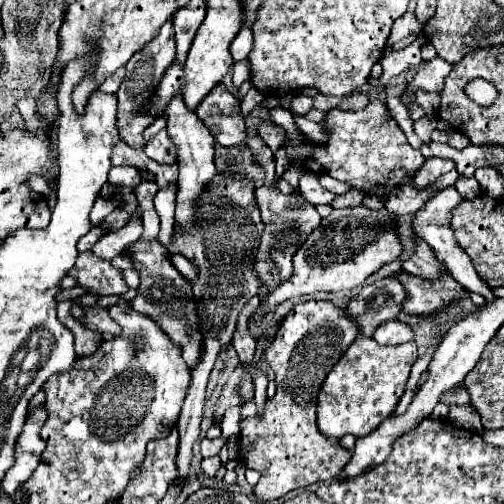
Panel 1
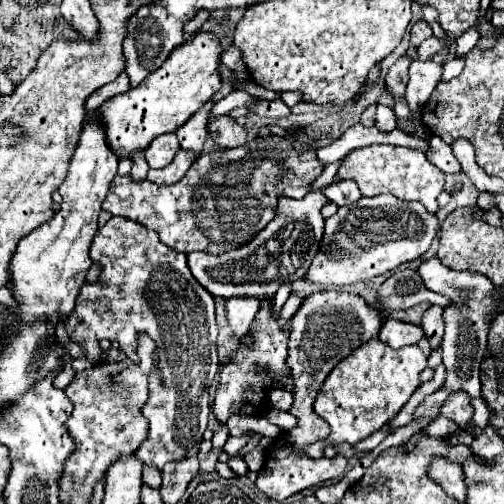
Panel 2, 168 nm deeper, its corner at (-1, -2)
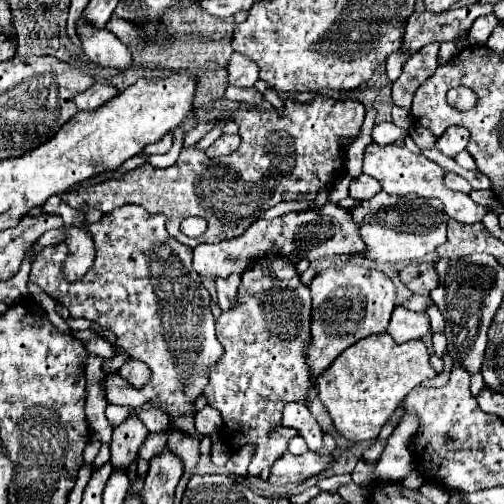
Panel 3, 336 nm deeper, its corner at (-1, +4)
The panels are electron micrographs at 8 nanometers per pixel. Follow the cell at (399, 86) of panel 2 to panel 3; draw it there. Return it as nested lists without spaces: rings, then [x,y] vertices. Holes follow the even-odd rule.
[[[472,4],[456,10],[448,10],[446,14],[412,14],[406,22],[404,40],[400,46],[400,54],[414,54],[422,46],[430,42],[448,42],[460,38],[470,30],[472,22],[478,16],[494,14],[494,4]]]

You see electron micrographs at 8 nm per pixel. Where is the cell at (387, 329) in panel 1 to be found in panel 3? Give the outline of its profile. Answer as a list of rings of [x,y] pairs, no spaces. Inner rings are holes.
[[[396,306],[386,332],[394,338],[396,344],[404,344],[408,340],[422,338],[428,330],[430,330],[430,322],[426,314],[418,314],[402,306]]]

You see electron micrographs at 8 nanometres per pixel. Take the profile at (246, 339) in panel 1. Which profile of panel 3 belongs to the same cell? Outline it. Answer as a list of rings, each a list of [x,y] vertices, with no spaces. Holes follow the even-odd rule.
[[[230,274],[230,278],[216,278],[216,292],[218,292],[218,306],[222,310],[230,310],[236,306],[236,294],[240,286],[240,276]]]

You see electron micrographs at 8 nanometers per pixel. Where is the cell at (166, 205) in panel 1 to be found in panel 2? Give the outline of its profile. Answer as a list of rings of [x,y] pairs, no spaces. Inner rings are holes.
[[[206,102],[204,108],[200,108],[182,128],[176,130],[176,136],[180,140],[180,146],[186,150],[192,150],[196,154],[202,152],[202,144],[206,140],[206,116],[212,110],[214,102]]]

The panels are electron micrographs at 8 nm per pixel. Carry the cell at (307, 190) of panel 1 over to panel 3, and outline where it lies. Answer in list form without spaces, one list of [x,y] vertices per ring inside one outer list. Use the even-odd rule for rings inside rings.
[[[362,174],[360,178],[352,178],[348,196],[356,198],[356,200],[366,200],[366,198],[372,198],[374,194],[378,194],[380,190],[382,190],[382,188],[378,186],[378,182],[374,182],[374,178]]]

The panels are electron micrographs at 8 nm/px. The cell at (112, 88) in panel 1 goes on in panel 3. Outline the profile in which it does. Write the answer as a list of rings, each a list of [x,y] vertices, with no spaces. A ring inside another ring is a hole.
[[[96,82],[92,88],[80,92],[74,102],[80,110],[96,110],[98,106],[102,106],[104,102],[108,102],[110,98],[114,98],[118,94],[118,88],[114,84],[106,84],[106,82]]]

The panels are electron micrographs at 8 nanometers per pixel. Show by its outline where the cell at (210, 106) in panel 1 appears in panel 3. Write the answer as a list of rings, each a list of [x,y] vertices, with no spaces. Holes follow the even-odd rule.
[[[230,134],[230,136],[220,136],[208,150],[206,150],[206,154],[208,156],[214,156],[214,158],[218,158],[218,156],[224,156],[224,154],[230,154],[230,152],[234,152],[236,148],[238,148],[238,144],[240,144],[240,134]]]

